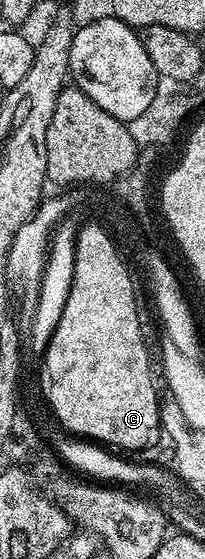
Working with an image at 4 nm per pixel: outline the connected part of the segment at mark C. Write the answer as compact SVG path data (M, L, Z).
M81 229L78 236L80 239L76 242L76 252L74 251L72 258L72 287L69 288L64 310L46 351L52 369L52 379L48 381L46 389L48 402L56 413L55 421L66 424L73 435L83 436L121 451L144 450L162 434L162 402L160 398L156 399L157 383L150 372L149 347L144 346L145 331L139 324L134 279L128 275L130 266L127 261L116 262L116 254L112 254L112 246L108 246L108 238L104 238L100 230Z

